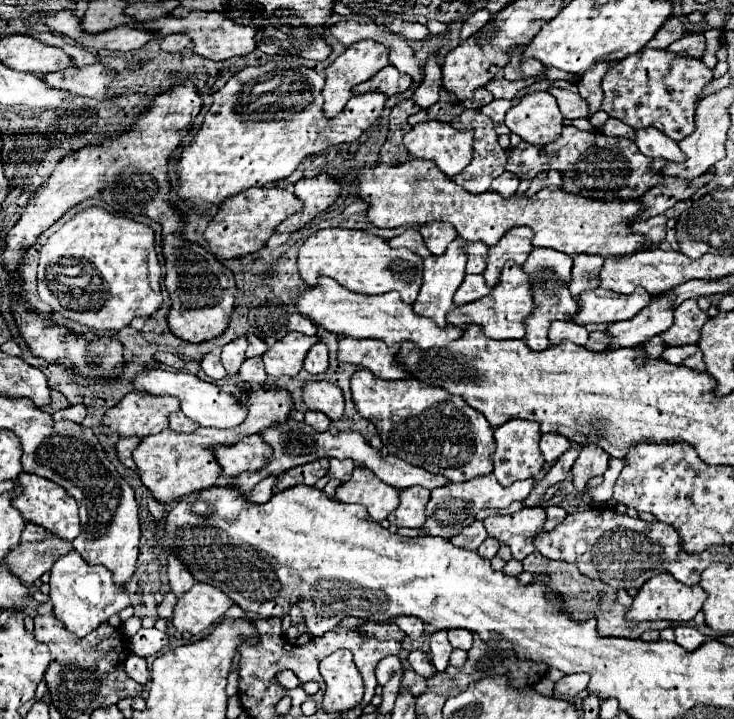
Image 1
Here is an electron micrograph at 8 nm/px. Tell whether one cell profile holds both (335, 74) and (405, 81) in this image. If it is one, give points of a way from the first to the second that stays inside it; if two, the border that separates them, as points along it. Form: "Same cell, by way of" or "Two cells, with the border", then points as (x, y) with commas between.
Two cells, with the border (352, 95), (352, 89), (357, 84), (366, 82), (369, 78), (376, 76), (377, 72), (381, 71), (381, 68), (388, 66), (390, 63)

